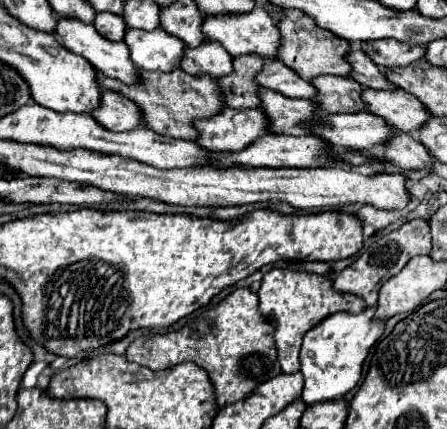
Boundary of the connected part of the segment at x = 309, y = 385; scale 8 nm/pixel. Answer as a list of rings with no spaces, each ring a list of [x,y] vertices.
[[[367,308],[361,314],[337,312],[319,322],[303,336],[301,344],[301,372],[305,378],[301,400],[311,406],[315,402],[329,402],[343,398],[353,390],[361,378],[361,366],[371,346],[381,338],[385,322],[373,318],[375,308]]]

